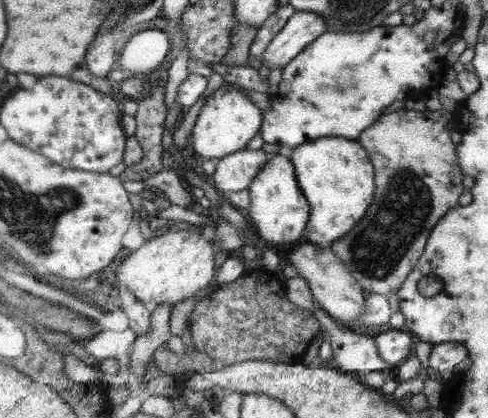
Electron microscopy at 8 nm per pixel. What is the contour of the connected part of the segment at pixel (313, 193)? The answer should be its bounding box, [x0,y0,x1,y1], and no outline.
[290,137,375,245]

